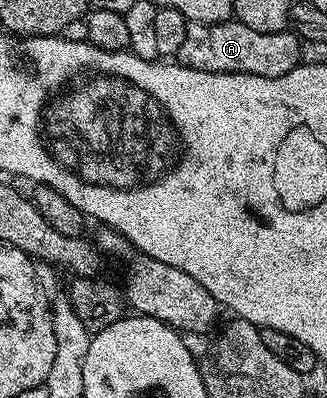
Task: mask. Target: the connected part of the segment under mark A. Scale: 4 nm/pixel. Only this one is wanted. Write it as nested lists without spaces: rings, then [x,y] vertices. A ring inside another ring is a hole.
[[[238,20],[218,22],[210,26],[193,22],[183,32],[177,51],[178,65],[188,66],[201,72],[225,72],[226,74],[256,74],[257,76],[281,76],[294,66],[300,65],[301,42],[294,33],[266,34],[245,28]]]

